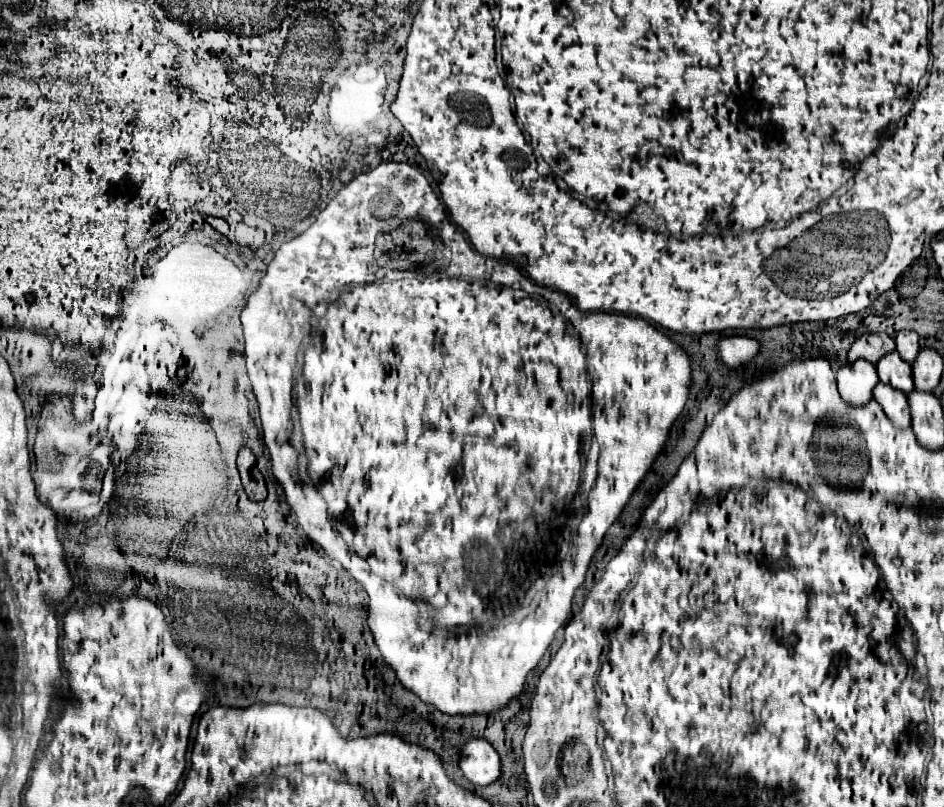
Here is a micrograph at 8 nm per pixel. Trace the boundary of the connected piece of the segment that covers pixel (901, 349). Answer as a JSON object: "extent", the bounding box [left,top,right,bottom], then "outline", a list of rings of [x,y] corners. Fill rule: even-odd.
{"extent":[896,330,920,364],"outline":[[[902,330],[902,332],[898,332],[898,336],[896,336],[896,350],[902,356],[902,360],[912,364],[914,358],[918,356],[918,350],[920,350],[920,346],[918,346],[918,334],[914,330]]]}

